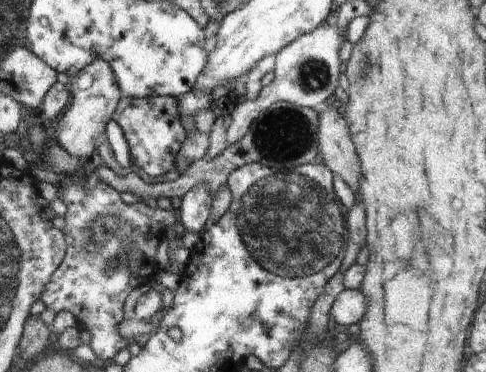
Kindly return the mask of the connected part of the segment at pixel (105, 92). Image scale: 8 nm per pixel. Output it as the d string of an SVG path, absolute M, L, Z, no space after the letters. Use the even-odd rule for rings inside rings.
M91 59L88 67L83 67L76 75L70 77L68 82L71 91L70 107L62 115L59 121L58 134L55 136L57 143L64 148L72 157L88 157L94 153L96 145L104 134L106 124L112 119L114 112L124 93L121 91L120 83L113 71L112 65L103 59ZM88 73L90 83L86 89L80 87L80 76Z

